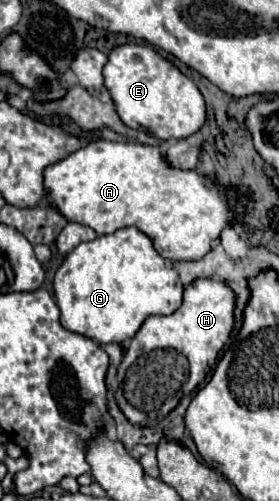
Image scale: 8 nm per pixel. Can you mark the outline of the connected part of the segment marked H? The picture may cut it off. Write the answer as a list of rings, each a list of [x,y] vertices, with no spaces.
[[[195,279],[191,285],[185,287],[183,305],[167,315],[167,317],[149,317],[137,331],[137,335],[131,339],[129,349],[125,351],[123,363],[119,365],[119,389],[117,389],[117,403],[121,411],[127,415],[127,419],[133,425],[139,427],[151,427],[157,421],[161,421],[169,411],[177,407],[183,395],[189,395],[211,371],[211,367],[217,363],[217,357],[225,343],[229,341],[233,329],[235,329],[235,307],[237,307],[237,295],[233,295],[233,289],[227,283],[215,281],[215,279]]]

